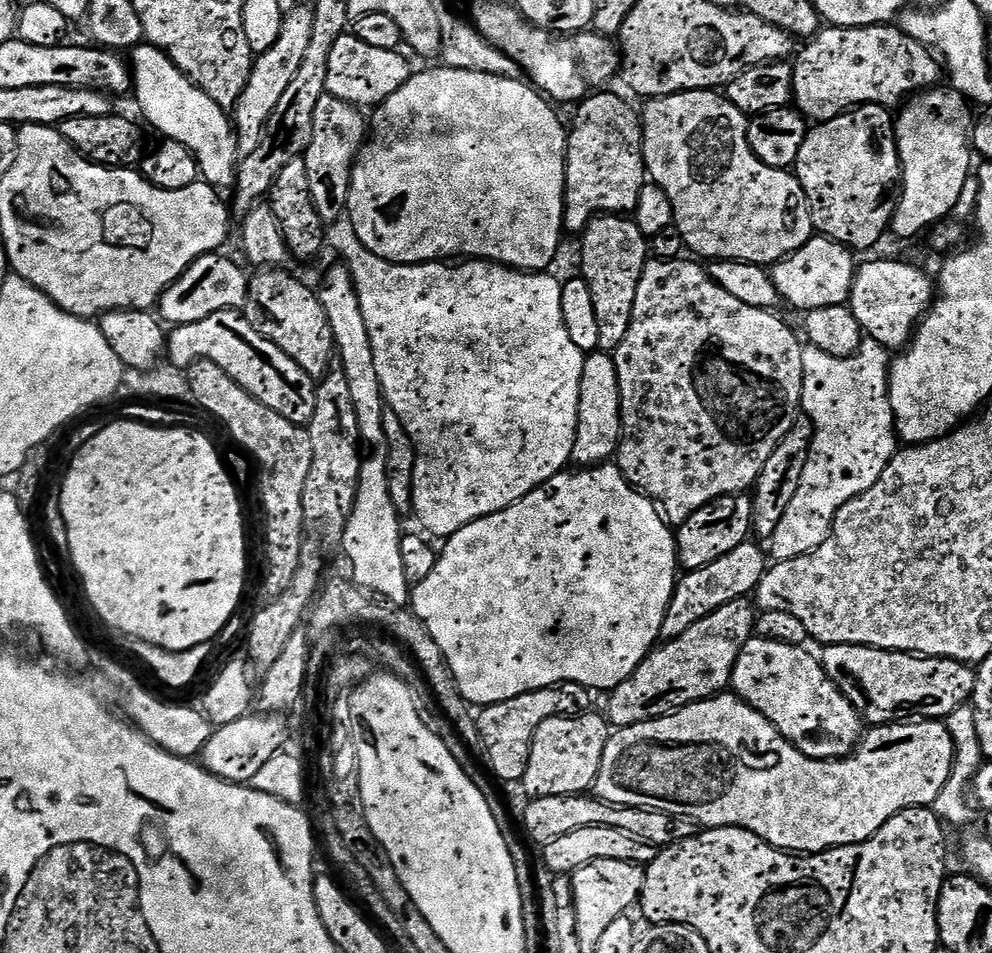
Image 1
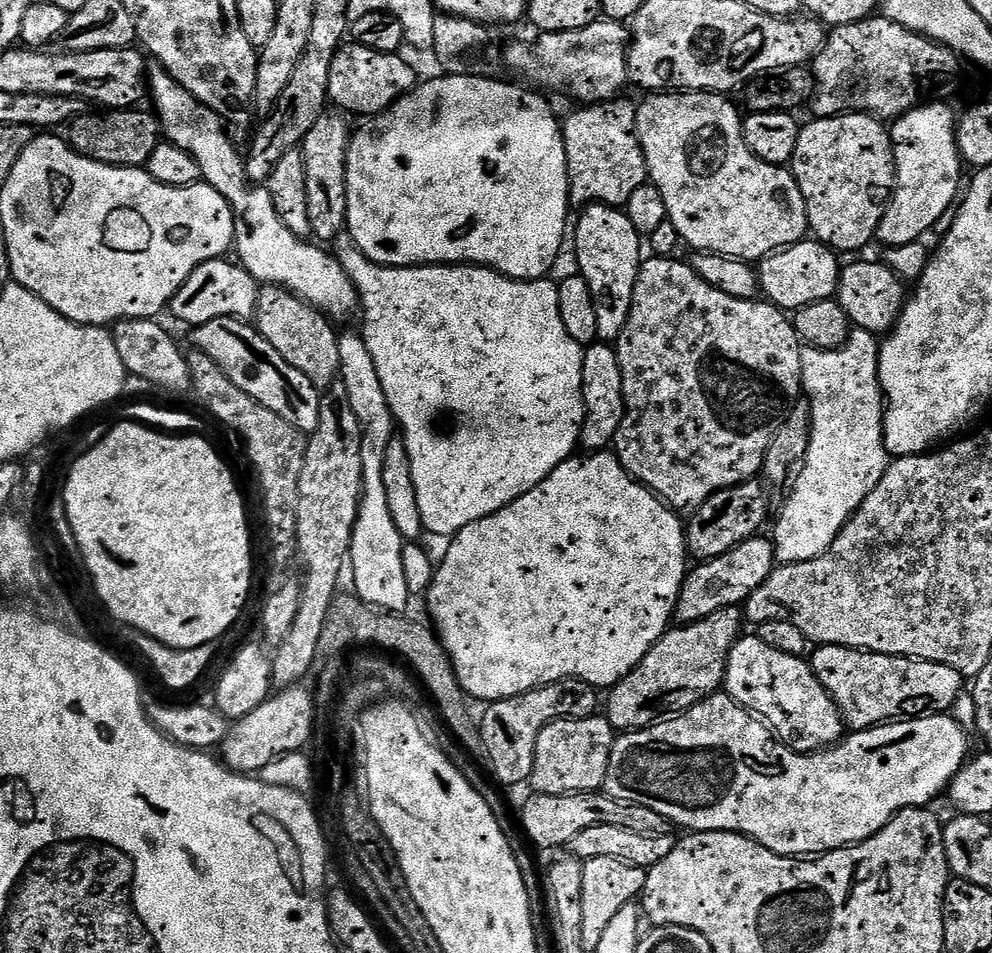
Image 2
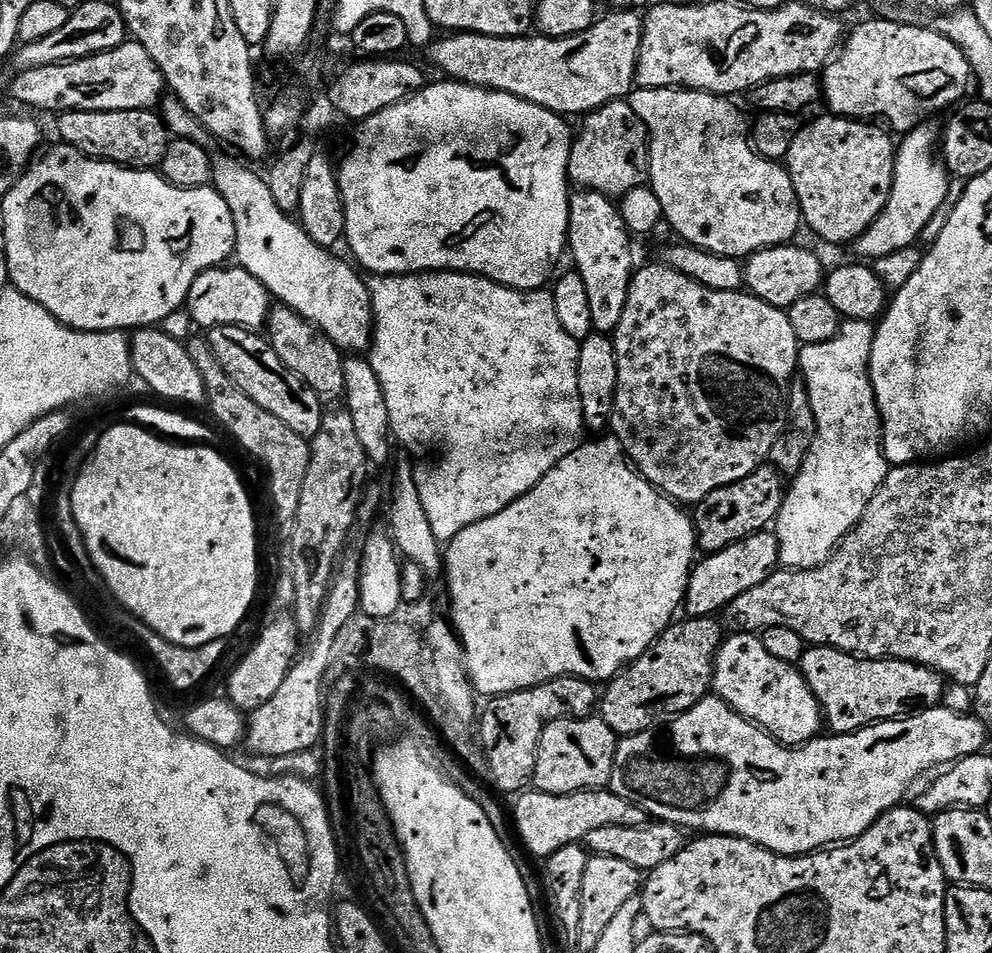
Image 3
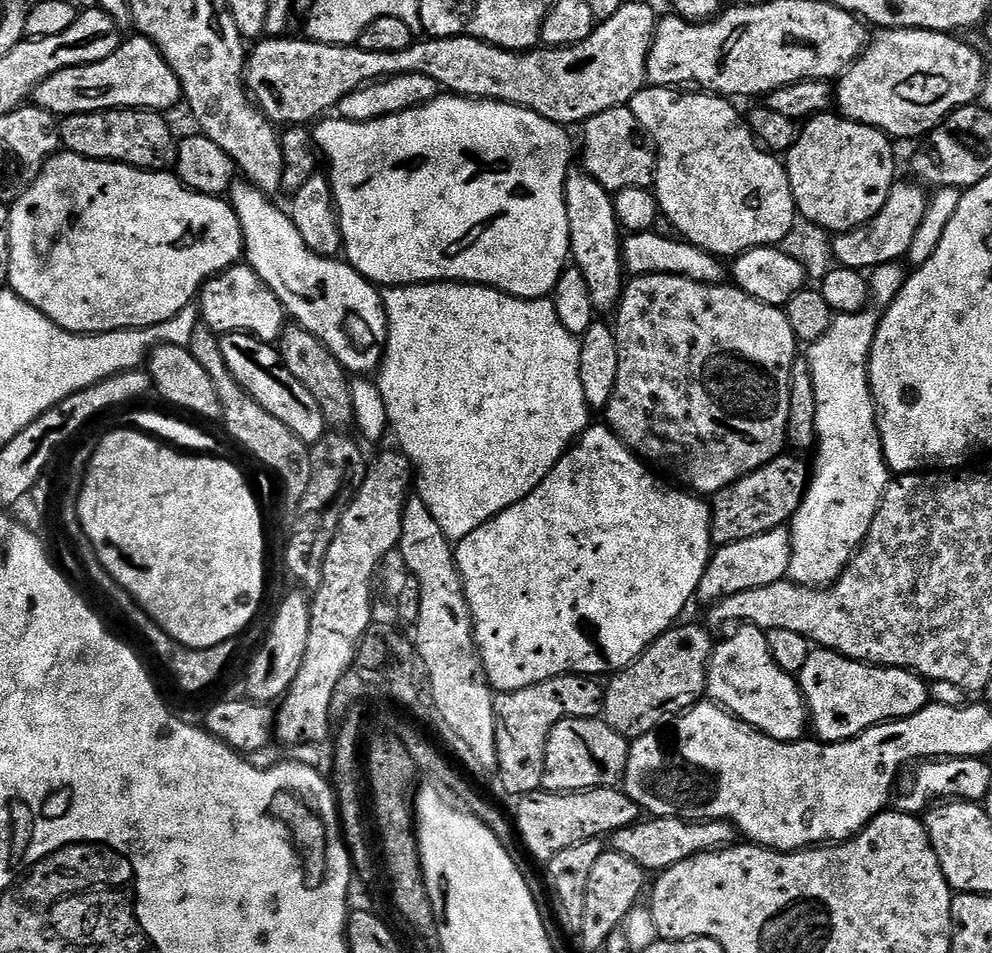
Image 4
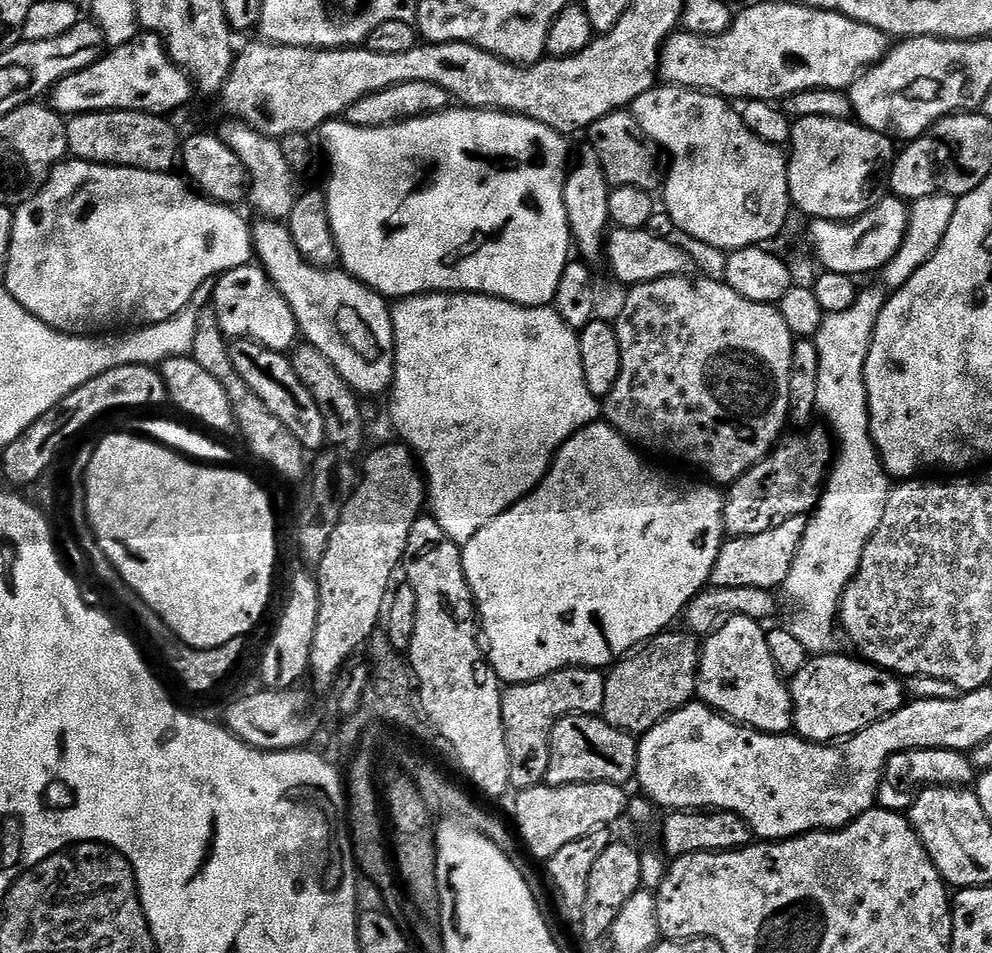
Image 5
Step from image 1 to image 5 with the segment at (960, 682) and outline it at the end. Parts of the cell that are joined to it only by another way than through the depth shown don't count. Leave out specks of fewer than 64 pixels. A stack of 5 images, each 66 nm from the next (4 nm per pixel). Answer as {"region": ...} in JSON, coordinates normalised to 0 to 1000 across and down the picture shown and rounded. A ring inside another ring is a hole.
{"region":[[[820,687],[813,695],[813,699],[808,699],[808,703],[804,703],[804,707],[797,710],[798,763],[801,771],[807,776],[834,782],[854,778],[869,766],[876,764],[877,761],[892,756],[906,743],[910,743],[913,738],[913,722],[908,710],[894,705],[891,701],[884,701],[883,698],[866,692],[862,687],[859,687],[860,689],[847,687]]]}

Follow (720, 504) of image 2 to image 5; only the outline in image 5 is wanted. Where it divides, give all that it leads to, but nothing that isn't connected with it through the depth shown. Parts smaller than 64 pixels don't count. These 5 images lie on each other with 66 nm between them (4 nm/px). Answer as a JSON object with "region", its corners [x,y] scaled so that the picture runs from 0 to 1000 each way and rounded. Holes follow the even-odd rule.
{"region":[[[823,448],[814,450],[815,458],[795,456],[787,461],[770,483],[765,483],[755,495],[748,497],[736,509],[730,520],[730,557],[735,563],[772,560],[772,556],[788,552],[792,544],[815,541],[822,534],[833,507],[833,501],[841,486],[840,454],[834,448],[833,450]]]}

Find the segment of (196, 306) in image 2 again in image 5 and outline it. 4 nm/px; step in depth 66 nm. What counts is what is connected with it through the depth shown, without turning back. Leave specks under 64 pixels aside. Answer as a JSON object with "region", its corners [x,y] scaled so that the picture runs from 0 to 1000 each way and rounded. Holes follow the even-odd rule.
{"region":[[[261,276],[245,277],[221,291],[214,302],[212,319],[218,325],[222,345],[234,357],[258,357],[272,367],[285,370],[289,370],[299,360],[300,345],[296,325],[292,325],[292,317],[288,317],[286,310],[278,303],[276,296],[267,288]]]}

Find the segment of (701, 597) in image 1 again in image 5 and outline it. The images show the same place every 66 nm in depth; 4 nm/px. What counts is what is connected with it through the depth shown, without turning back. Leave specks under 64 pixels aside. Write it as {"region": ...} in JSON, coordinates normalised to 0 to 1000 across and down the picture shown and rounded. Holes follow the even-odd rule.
{"region":[[[801,541],[792,544],[788,552],[772,556],[772,560],[731,566],[720,590],[717,616],[785,618],[796,602],[796,594],[800,594],[800,586],[804,581],[804,573],[808,569],[808,560],[813,558],[814,551],[815,541]]]}

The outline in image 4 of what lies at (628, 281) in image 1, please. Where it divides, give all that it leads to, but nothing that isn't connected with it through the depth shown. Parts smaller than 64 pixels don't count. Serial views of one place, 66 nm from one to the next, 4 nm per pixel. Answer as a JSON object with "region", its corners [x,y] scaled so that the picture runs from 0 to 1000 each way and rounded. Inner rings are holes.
{"region":[[[577,174],[573,178],[573,189],[569,192],[569,211],[575,233],[575,269],[587,292],[591,292],[591,300],[595,300],[595,317],[599,317],[602,328],[620,328],[625,312],[629,308],[631,282],[627,263],[627,240],[621,228],[618,203],[599,191],[593,180]]]}

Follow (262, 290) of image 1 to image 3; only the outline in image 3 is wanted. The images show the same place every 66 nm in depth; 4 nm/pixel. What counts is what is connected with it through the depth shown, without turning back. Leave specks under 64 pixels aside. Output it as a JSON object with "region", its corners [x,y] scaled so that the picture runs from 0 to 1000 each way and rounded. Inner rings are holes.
{"region":[[[278,321],[270,328],[268,353],[280,376],[284,376],[285,382],[291,388],[296,388],[296,392],[300,392],[300,397],[304,397],[304,401],[308,401],[308,405],[317,409],[317,413],[321,413],[324,421],[342,421],[346,417],[349,405],[349,374],[329,349],[317,343],[296,324]]]}

